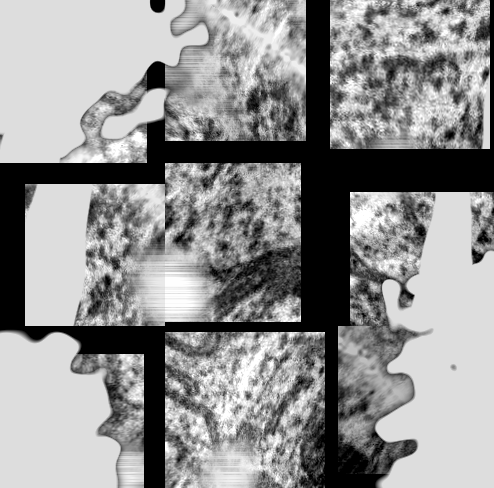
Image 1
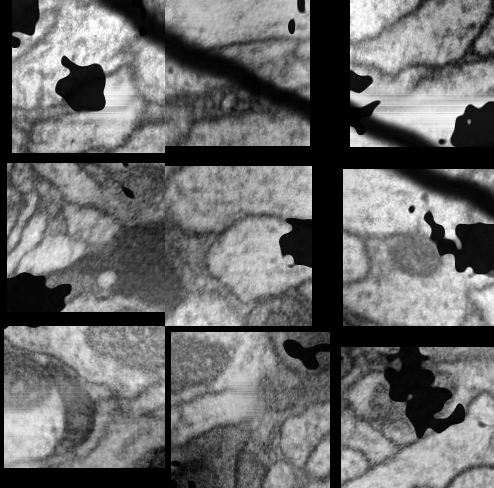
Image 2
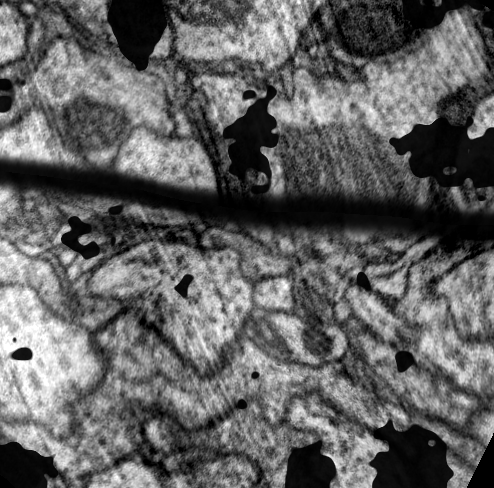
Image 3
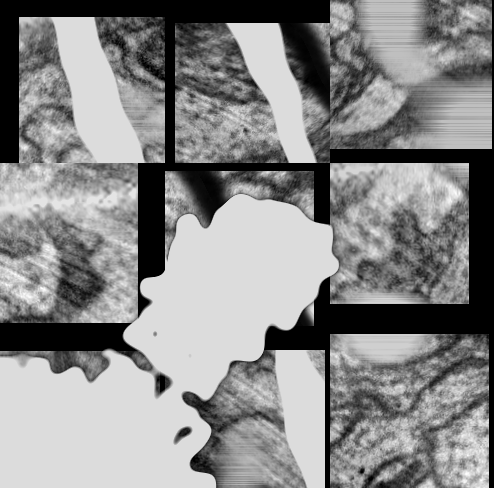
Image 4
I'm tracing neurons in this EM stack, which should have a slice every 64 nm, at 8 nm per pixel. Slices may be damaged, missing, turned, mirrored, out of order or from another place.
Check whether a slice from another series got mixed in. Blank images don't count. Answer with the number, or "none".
1

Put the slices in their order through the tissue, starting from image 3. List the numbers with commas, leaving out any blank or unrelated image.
3, 4, 2

